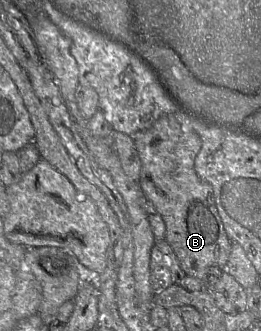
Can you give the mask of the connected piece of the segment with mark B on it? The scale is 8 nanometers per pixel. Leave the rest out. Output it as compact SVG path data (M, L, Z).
M167 114L167 116L158 119L149 129L137 132L130 135L134 141L135 148L138 152L140 162L141 162L141 172L138 179L139 186L144 193L146 199L153 207L154 212L159 214L163 219L166 227L166 232L164 236L164 241L169 244L174 255L176 256L182 271L189 277L194 277L204 283L204 289L206 287L207 279L210 275L219 275L223 270L225 270L225 265L229 259L232 241L228 238L226 231L223 226L223 222L218 214L214 198L212 187L205 181L201 180L194 169L194 162L197 154L199 153L202 145L200 136L192 130L182 130L180 124L174 118L174 114Z

